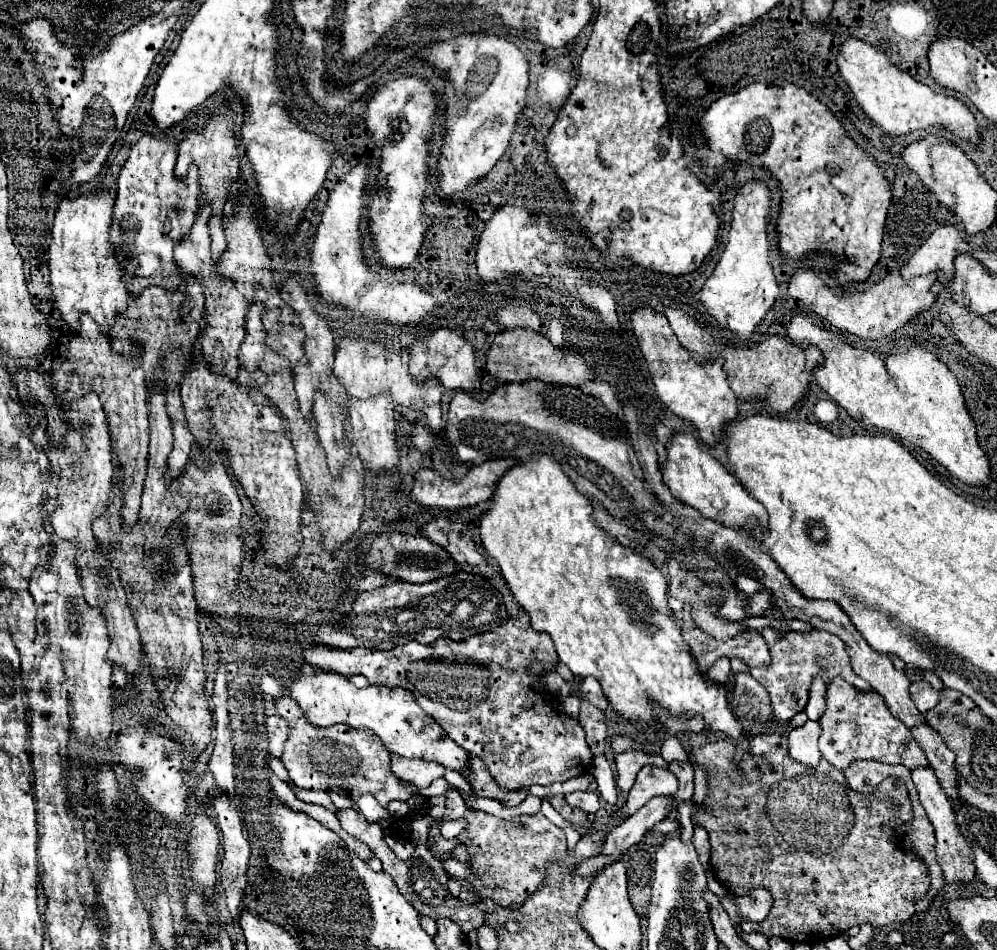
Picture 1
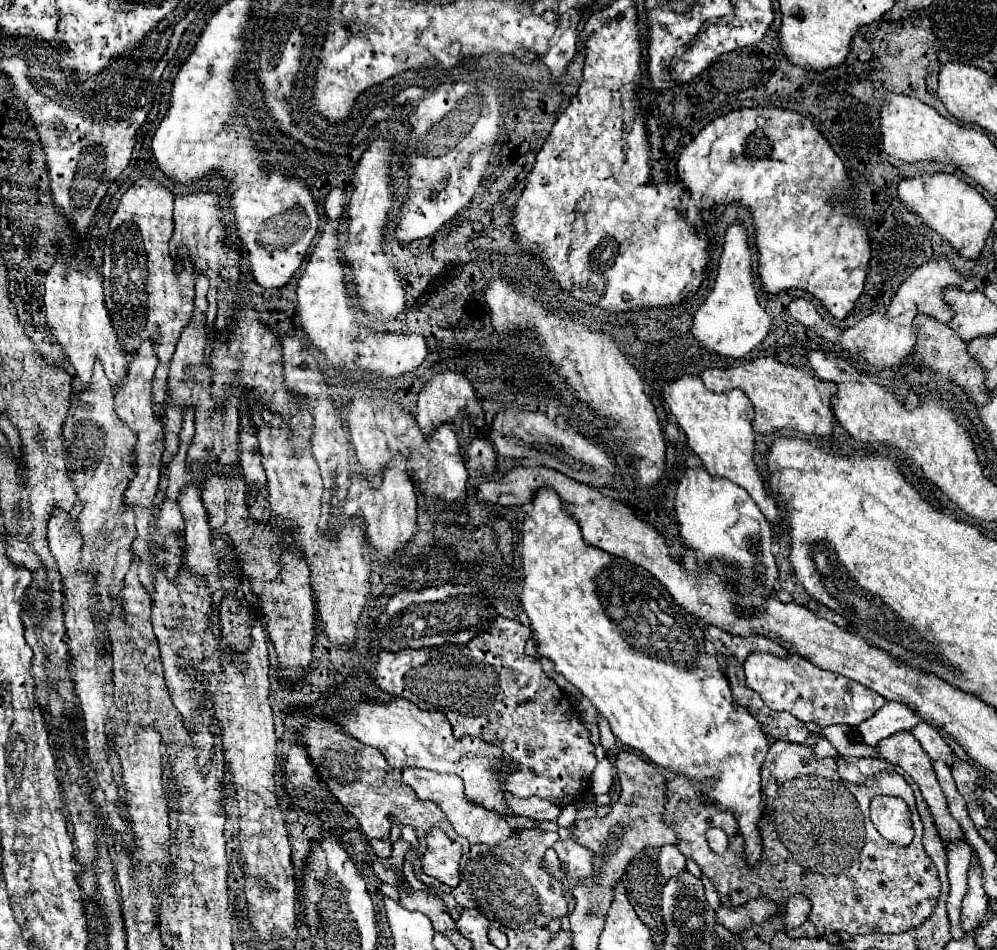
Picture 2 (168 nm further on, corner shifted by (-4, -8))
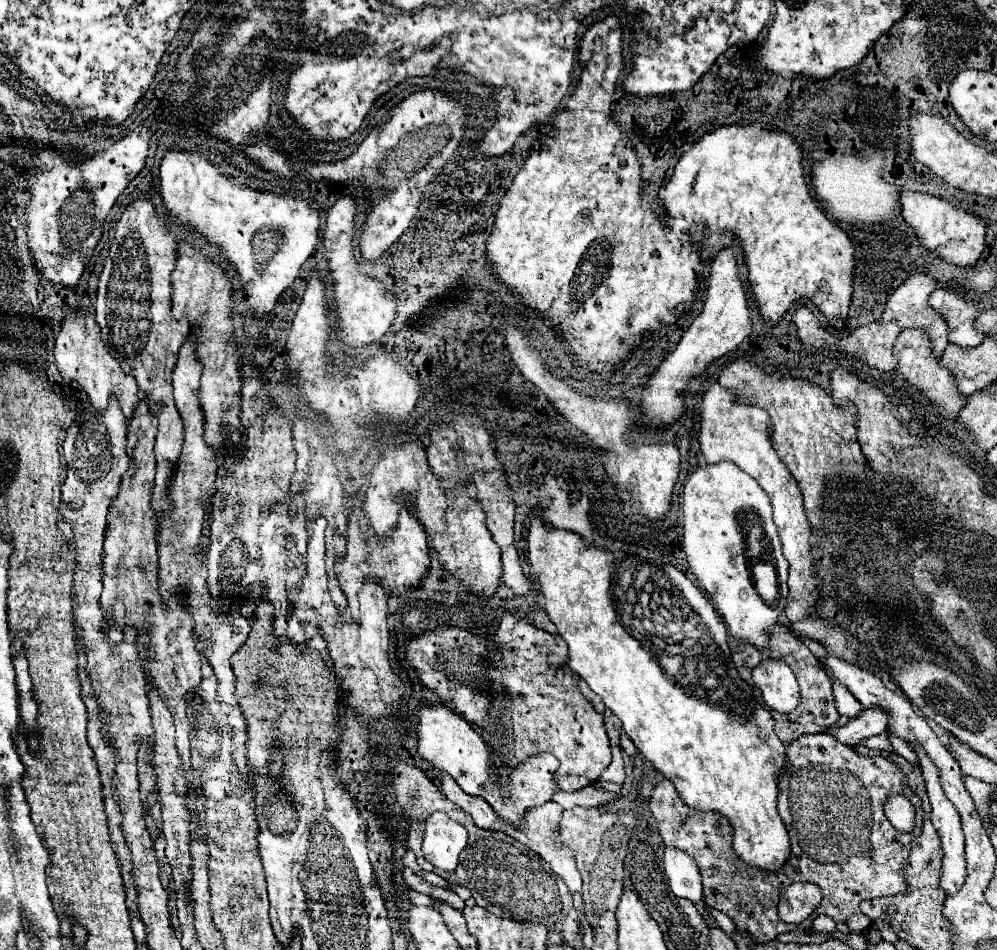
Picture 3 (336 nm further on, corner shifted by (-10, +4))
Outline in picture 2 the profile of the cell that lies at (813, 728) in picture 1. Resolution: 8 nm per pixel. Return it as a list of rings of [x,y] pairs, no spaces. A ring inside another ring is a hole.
[[[816,736],[810,748],[812,748],[814,758],[826,758],[826,756],[832,756],[832,758],[834,758],[834,756],[836,756],[834,746],[832,746],[826,738],[822,738],[822,736]]]

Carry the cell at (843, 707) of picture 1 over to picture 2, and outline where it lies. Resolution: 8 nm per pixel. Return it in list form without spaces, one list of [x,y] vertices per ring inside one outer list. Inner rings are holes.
[[[896,732],[896,736],[888,736],[888,740],[882,740],[880,744],[874,746],[878,750],[878,758],[884,758],[896,766],[900,766],[906,774],[912,776],[912,780],[918,784],[932,816],[934,816],[934,824],[936,824],[936,830],[940,834],[940,838],[946,842],[946,840],[956,840],[956,838],[962,838],[962,830],[960,826],[956,824],[956,820],[952,820],[952,816],[948,814],[948,806],[946,806],[946,798],[942,794],[942,788],[936,780],[936,774],[934,774],[934,768],[932,768],[932,760],[930,756],[922,750],[922,746],[918,744],[918,740],[914,736],[910,736],[910,732]]]

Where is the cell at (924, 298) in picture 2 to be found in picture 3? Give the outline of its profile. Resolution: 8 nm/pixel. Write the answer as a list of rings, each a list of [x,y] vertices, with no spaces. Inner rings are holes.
[[[916,274],[912,276],[910,280],[906,280],[886,302],[886,308],[882,312],[882,322],[890,322],[890,320],[896,320],[898,326],[902,330],[906,328],[922,328],[926,330],[926,334],[930,336],[930,342],[932,342],[932,352],[934,356],[938,358],[944,348],[948,346],[948,328],[946,328],[946,322],[938,316],[938,312],[934,312],[930,306],[928,306],[928,298],[930,298],[930,292],[934,292],[936,288],[936,280],[930,278],[930,276],[924,276],[924,274]]]

